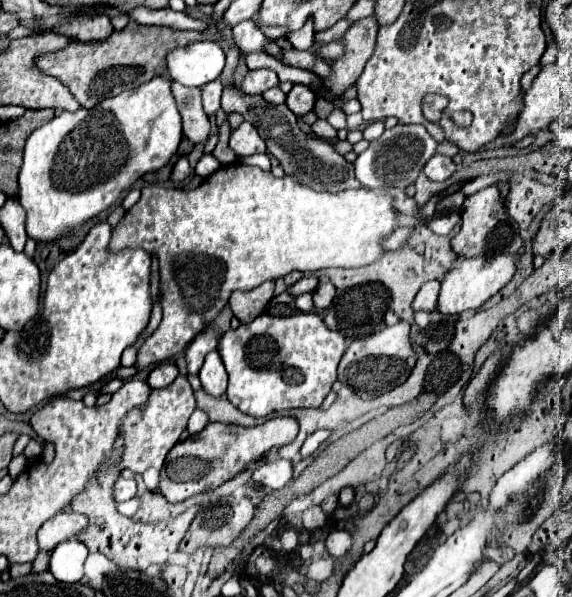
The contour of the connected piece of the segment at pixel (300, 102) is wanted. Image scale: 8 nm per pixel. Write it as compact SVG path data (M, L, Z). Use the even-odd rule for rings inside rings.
M294 84L294 88L290 90L288 98L286 98L286 106L296 114L296 116L304 116L308 114L316 104L316 94L304 86L304 84Z

